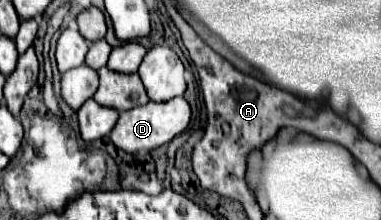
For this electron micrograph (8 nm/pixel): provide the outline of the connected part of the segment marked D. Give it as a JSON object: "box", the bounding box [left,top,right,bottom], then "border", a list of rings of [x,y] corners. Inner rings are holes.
{"box":[110,96,190,154],"border":[[[182,96],[172,98],[166,104],[148,102],[146,106],[138,106],[128,112],[120,112],[116,126],[110,132],[110,140],[114,142],[116,148],[120,148],[128,154],[134,154],[138,150],[154,150],[162,144],[168,144],[174,136],[184,132],[188,124],[190,124],[190,106]]]}

